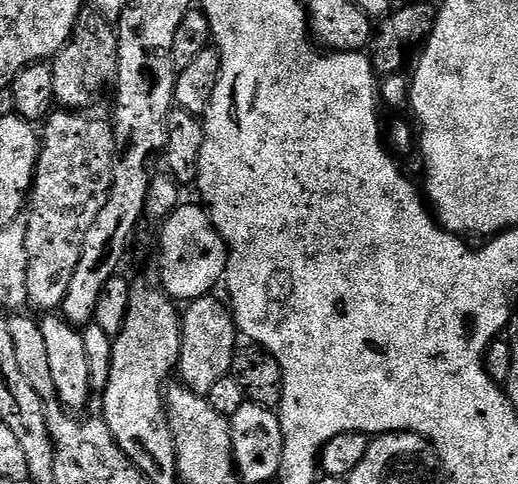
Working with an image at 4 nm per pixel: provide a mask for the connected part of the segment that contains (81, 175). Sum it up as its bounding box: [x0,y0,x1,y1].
[27,110,119,314]

